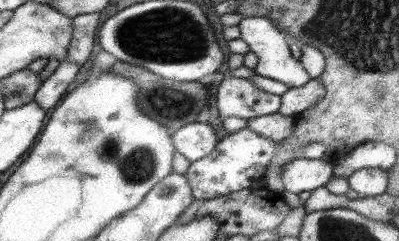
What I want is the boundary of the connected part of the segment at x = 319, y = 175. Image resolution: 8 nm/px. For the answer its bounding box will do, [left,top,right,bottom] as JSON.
[281,158,332,194]

